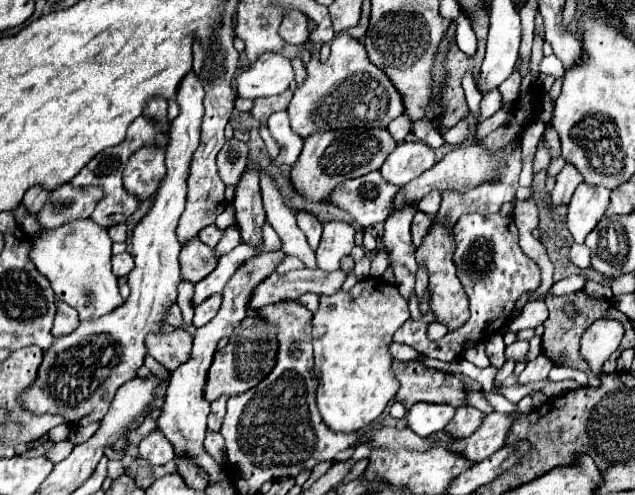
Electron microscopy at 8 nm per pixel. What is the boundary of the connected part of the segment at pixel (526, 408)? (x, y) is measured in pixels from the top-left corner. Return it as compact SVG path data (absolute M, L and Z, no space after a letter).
M523 397L517 403L517 411L515 413L491 413L485 417L481 429L477 429L477 433L473 433L467 439L459 439L459 443L453 443L453 449L457 449L459 453L463 453L469 461L483 461L487 457L491 457L497 449L501 449L505 445L505 439L511 431L513 421L519 415L527 415L531 413L533 401L531 397Z

